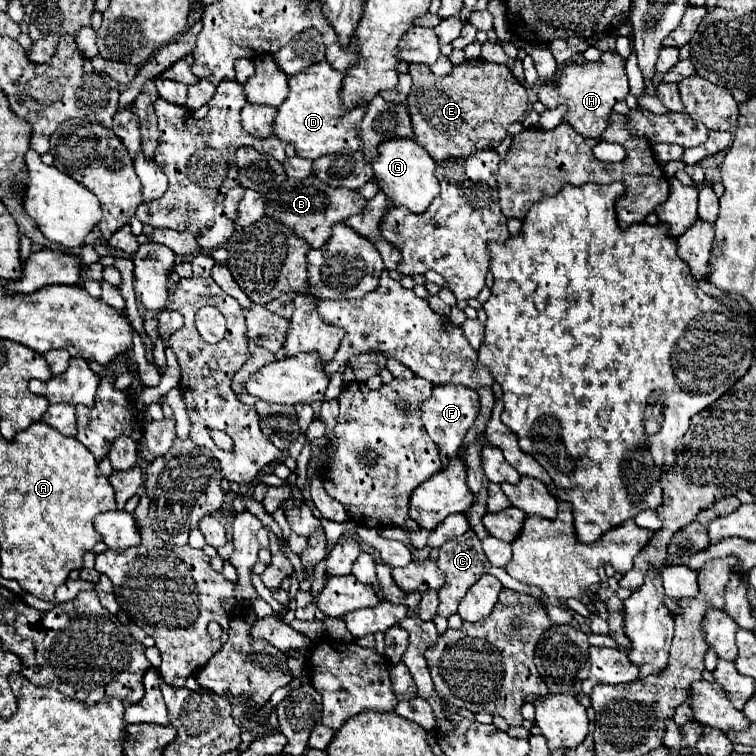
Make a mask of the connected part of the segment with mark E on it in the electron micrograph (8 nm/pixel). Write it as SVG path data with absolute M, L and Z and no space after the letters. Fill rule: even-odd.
M470 59L452 67L448 75L436 77L428 65L411 63L408 73L412 75L408 113L414 141L424 147L436 163L442 163L446 157L494 149L506 137L508 127L520 121L522 115L526 117L526 89L512 79L512 71L506 65Z

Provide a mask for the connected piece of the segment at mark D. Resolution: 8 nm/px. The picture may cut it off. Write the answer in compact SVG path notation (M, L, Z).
M326 61L314 63L300 73L288 79L288 97L278 107L278 115L272 125L272 133L294 145L296 155L302 159L318 159L322 155L332 155L342 149L360 151L362 139L358 137L358 125L364 117L366 105L356 107L356 111L348 111L348 115L340 117L340 87L342 73L328 67Z

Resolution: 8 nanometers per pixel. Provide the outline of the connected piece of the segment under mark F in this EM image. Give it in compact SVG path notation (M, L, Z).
M434 385L432 389L432 397L428 401L424 401L420 405L422 411L422 421L424 421L424 429L428 431L428 435L432 437L432 441L438 447L440 459L442 459L442 469L446 467L446 463L456 457L464 435L468 433L468 429L472 427L476 415L478 415L478 393L466 387L452 387L452 385Z

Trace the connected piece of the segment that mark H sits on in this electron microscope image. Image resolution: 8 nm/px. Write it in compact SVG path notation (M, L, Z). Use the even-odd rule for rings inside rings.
M604 53L600 61L596 63L570 63L566 65L560 75L546 83L540 85L538 89L538 99L544 103L546 109L554 109L558 105L566 105L568 111L562 117L562 123L568 123L586 139L598 139L602 131L608 125L608 115L612 113L614 101L624 101L628 95L628 77L624 69L624 59L618 53ZM582 75L588 75L582 81Z

